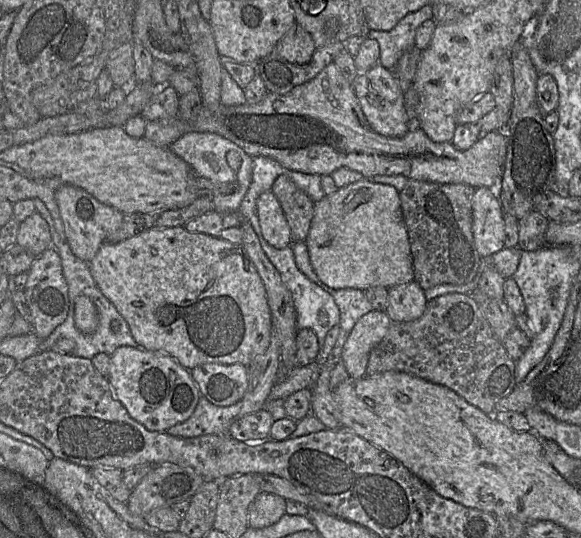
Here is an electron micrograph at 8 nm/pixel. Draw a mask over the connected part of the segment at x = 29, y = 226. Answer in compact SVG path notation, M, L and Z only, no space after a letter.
M37 211L20 222L16 243L35 258L51 247L51 240L48 223Z

